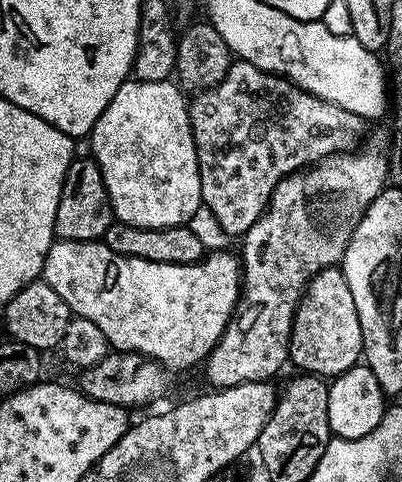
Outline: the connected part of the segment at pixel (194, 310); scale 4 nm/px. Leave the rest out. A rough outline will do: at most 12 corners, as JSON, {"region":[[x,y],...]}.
{"region":[[54,241],[76,317],[170,371],[200,367],[241,296],[236,253],[152,262]]}

